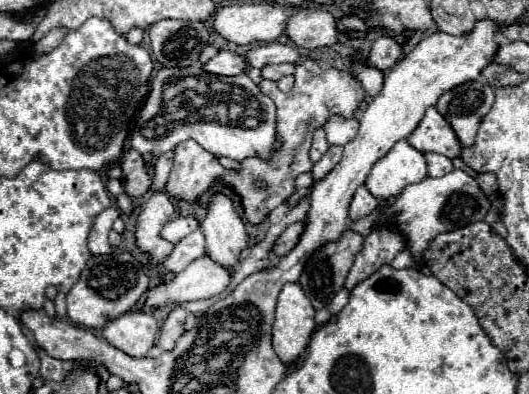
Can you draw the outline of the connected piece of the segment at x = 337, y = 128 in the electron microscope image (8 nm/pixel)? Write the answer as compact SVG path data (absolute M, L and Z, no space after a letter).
M332 116L332 120L326 122L324 130L326 130L326 138L330 144L346 144L356 136L358 120L356 118Z

